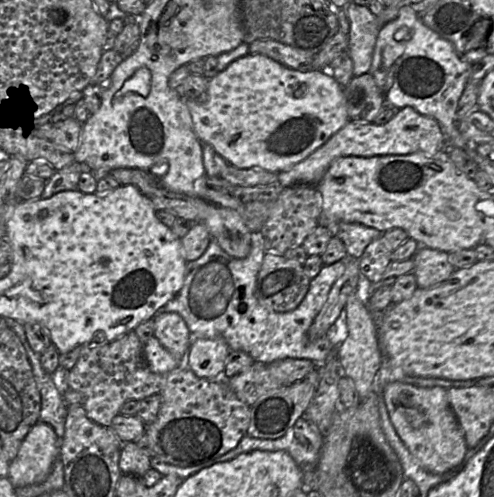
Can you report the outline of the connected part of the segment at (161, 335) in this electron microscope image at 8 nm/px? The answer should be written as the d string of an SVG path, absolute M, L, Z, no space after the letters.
M158 313L154 317L154 336L177 361L186 360L192 335L178 313Z

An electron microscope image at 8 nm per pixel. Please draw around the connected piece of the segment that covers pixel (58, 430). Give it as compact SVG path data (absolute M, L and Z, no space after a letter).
M7 318L6 323L20 338L25 347L27 357L32 366L32 372L41 395L41 410L39 421L49 424L59 438L65 433L65 423L68 415L68 404L58 392L53 383L52 374L48 374L41 366L40 356L32 350L24 330L25 323Z

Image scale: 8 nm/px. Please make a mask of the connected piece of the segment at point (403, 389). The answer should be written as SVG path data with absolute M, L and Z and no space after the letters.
M391 382L384 386L382 399L397 434L421 467L434 474L444 474L463 462L468 448L446 389Z

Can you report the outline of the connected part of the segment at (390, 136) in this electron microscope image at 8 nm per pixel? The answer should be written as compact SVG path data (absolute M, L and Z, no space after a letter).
M412 107L396 109L394 116L383 125L373 122L350 120L343 128L301 162L278 173L278 182L283 186L312 185L322 180L331 163L340 157L373 157L383 155L406 155L423 152L435 156L444 147L445 136L438 121L420 114Z

